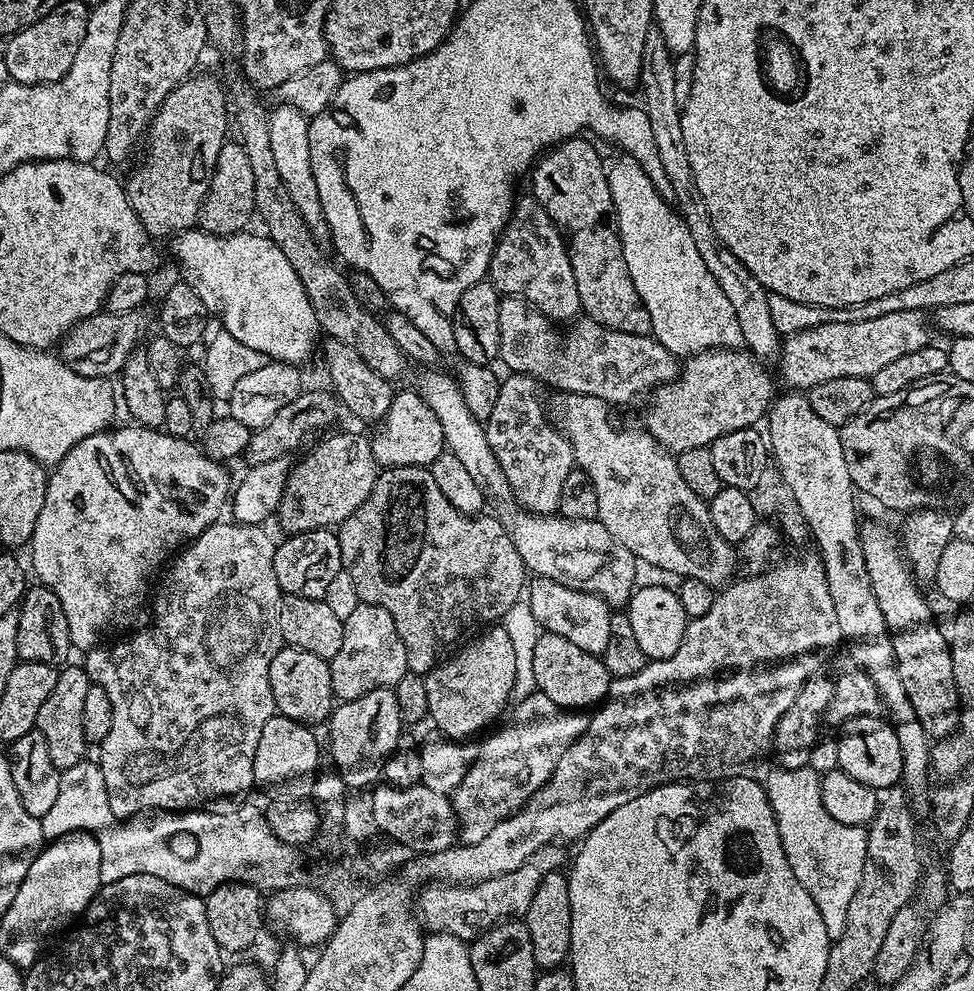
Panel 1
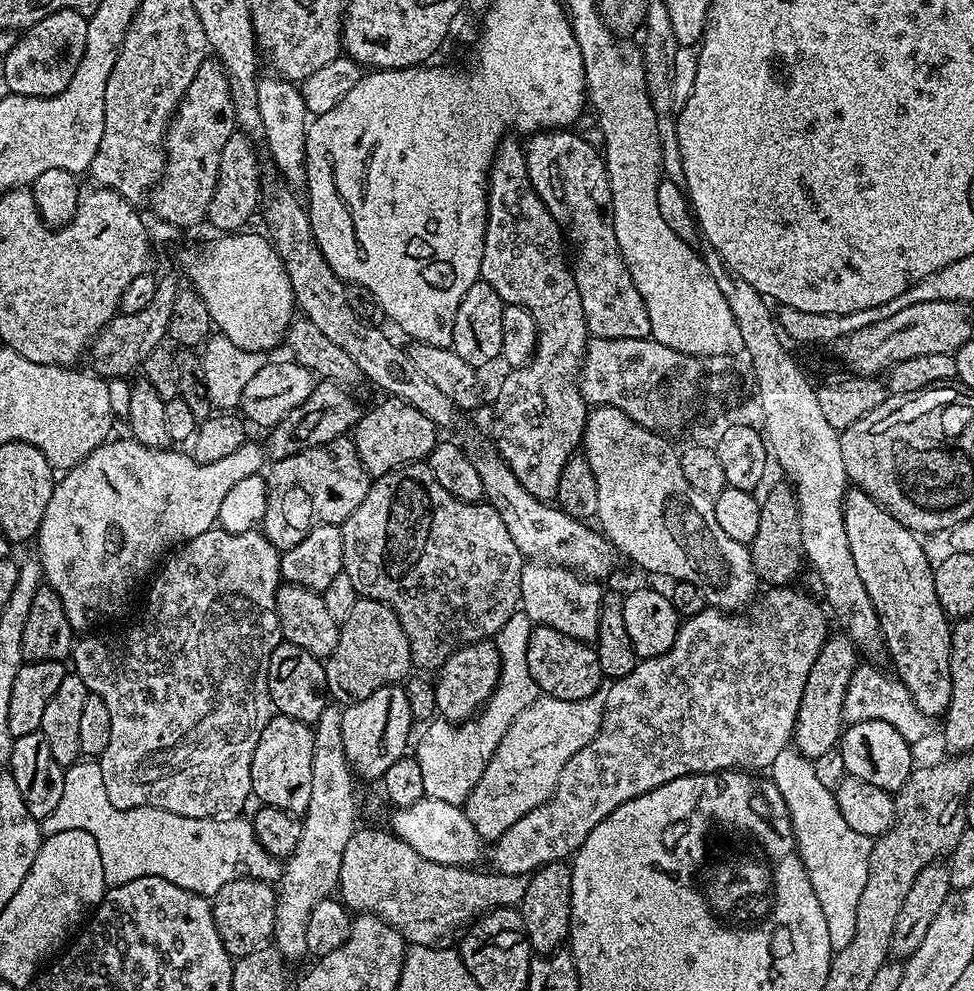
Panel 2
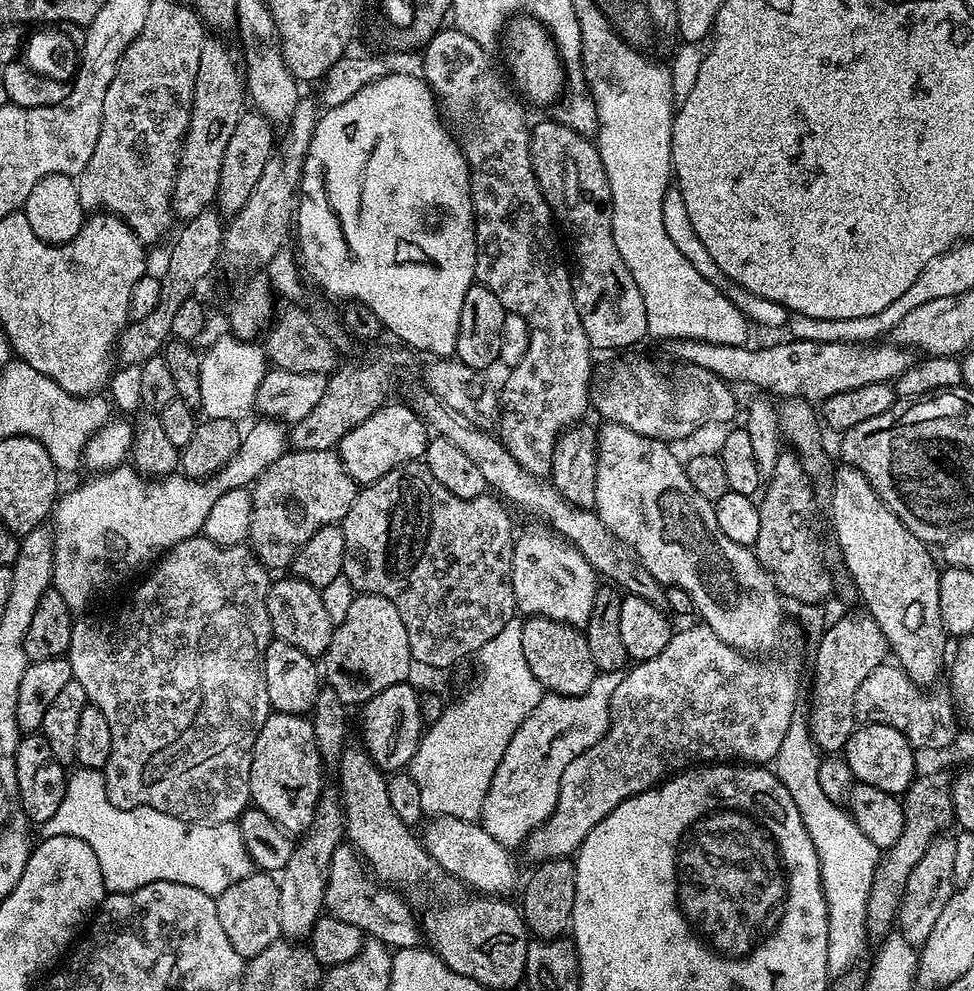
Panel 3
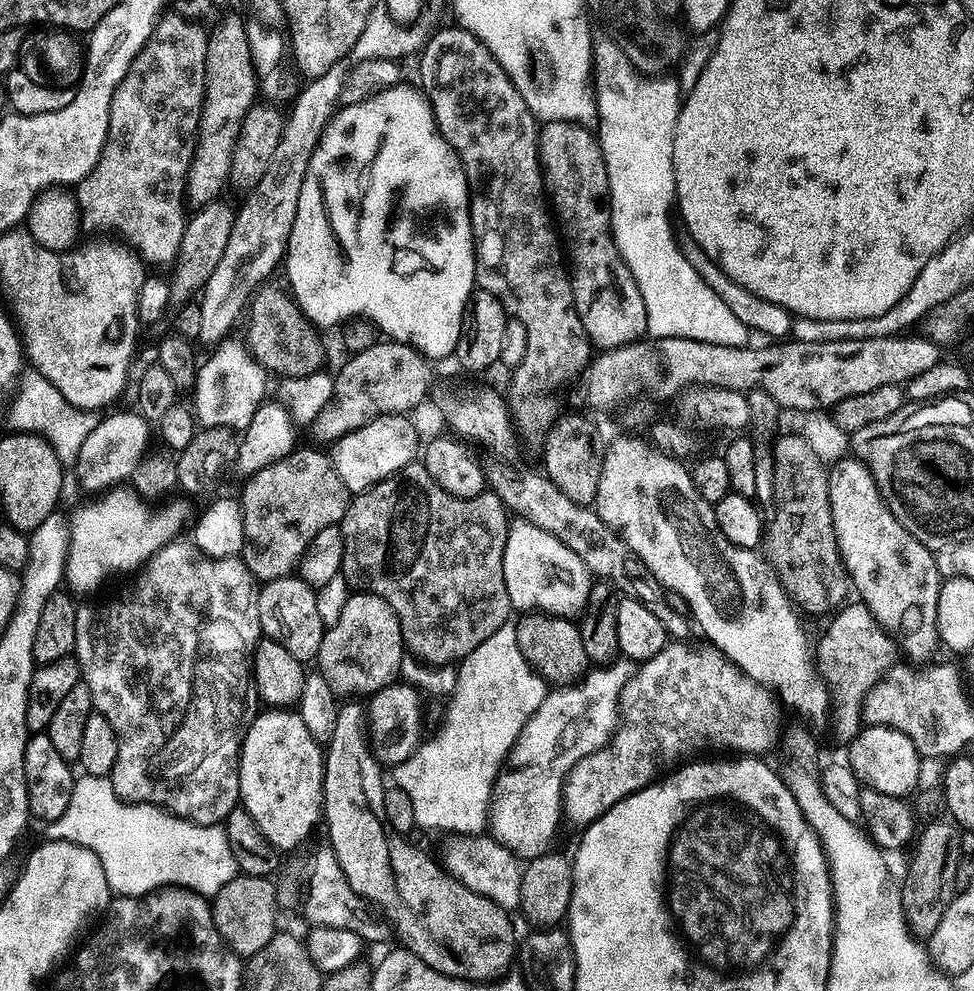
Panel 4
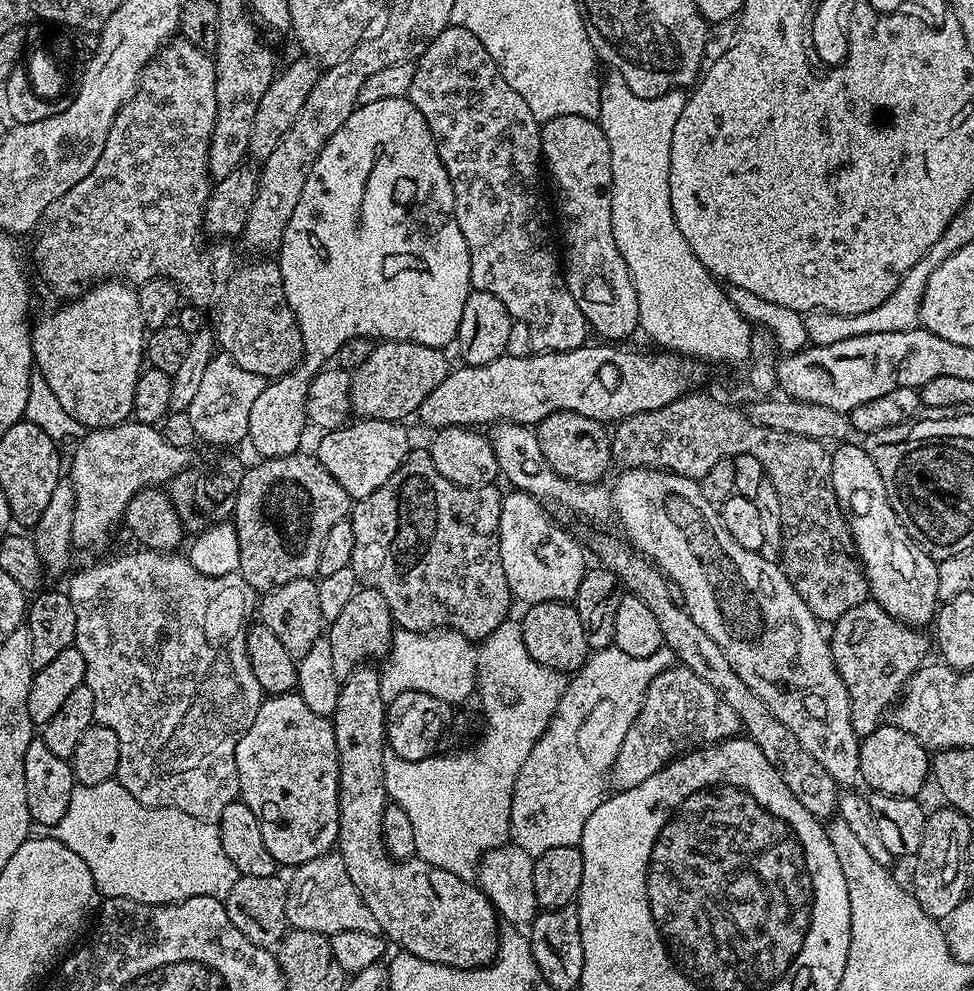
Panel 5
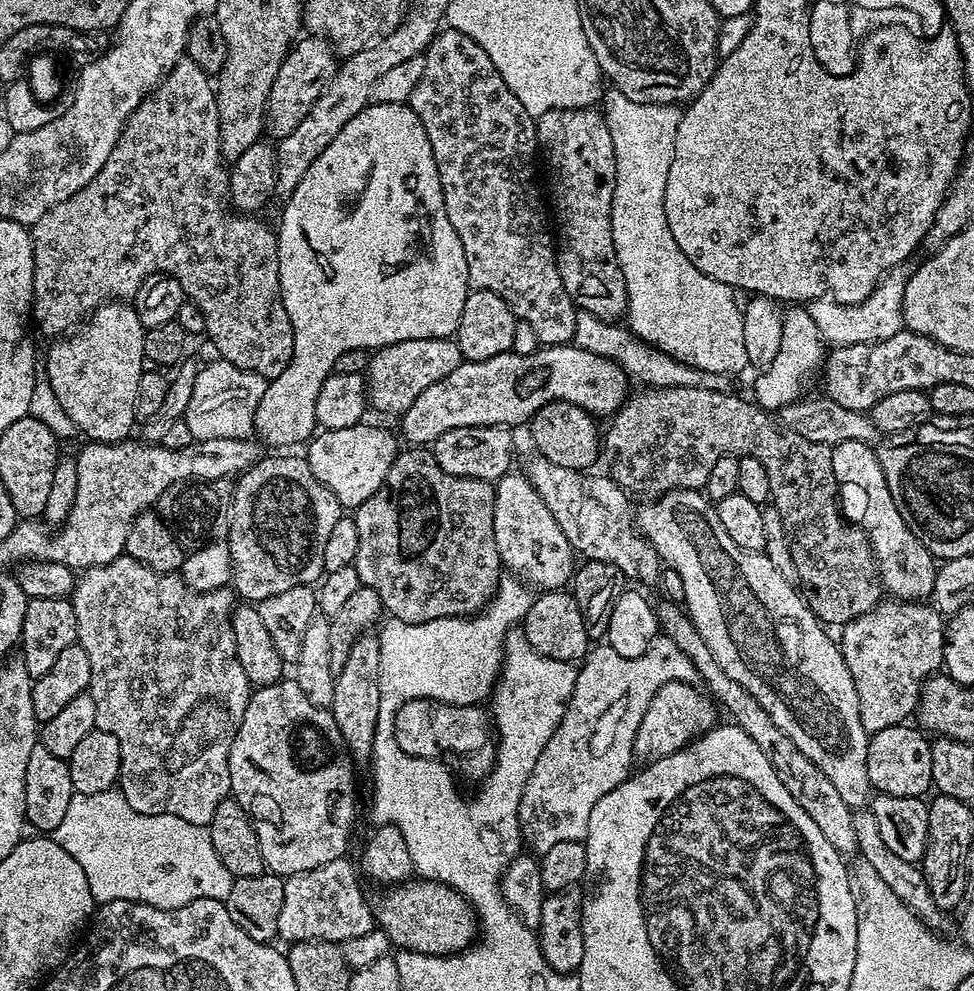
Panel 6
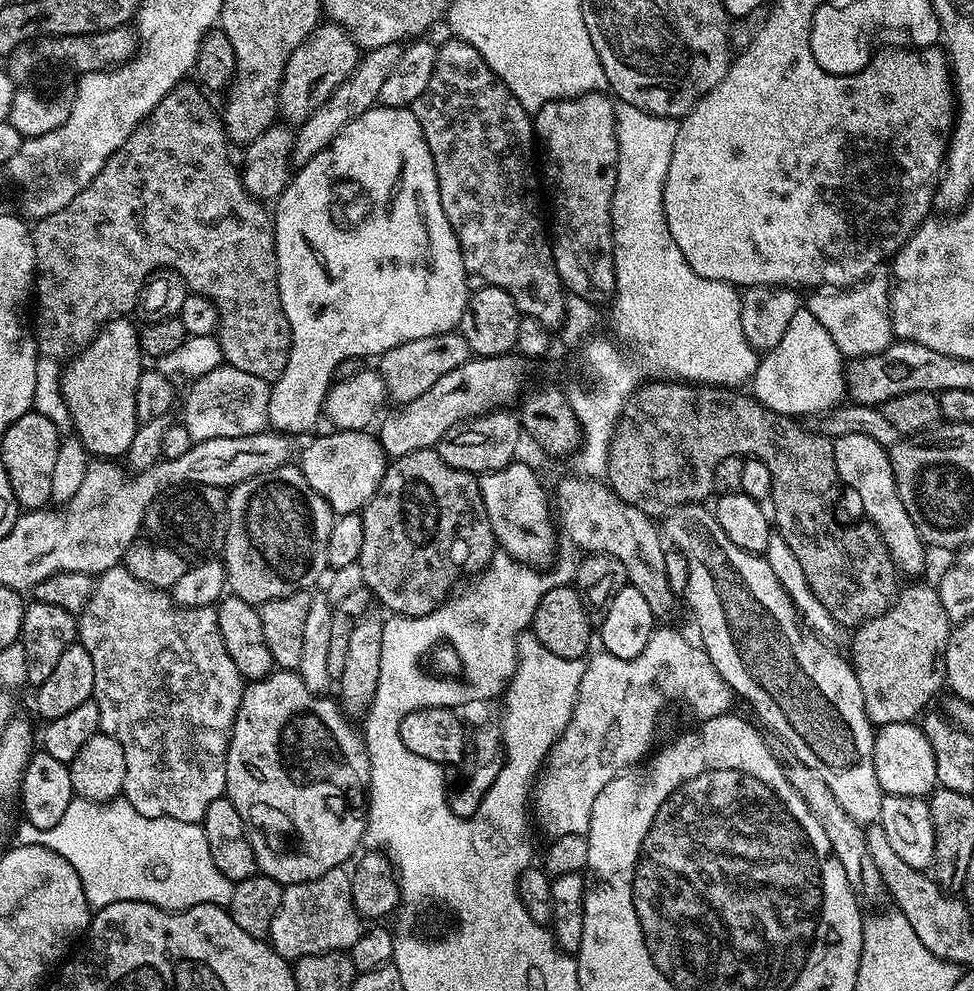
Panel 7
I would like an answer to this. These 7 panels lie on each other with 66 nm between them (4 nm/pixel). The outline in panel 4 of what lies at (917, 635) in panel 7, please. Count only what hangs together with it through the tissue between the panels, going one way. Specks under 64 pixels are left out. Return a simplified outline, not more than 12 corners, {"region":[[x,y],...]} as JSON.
{"region":[[845,603],[814,648],[836,736],[860,733],[864,699],[898,660],[891,631]]}

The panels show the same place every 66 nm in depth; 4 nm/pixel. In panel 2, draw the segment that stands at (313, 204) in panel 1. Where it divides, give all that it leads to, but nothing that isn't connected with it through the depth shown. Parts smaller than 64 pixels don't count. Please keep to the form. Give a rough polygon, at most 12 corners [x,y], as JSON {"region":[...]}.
{"region":[[257,79],[263,143],[293,189],[305,187],[310,113],[299,87]]}

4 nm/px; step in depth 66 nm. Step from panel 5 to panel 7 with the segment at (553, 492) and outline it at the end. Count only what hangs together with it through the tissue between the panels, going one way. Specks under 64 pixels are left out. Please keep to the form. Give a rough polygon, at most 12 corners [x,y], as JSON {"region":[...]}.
{"region":[[603,479],[556,484],[559,527],[613,556],[658,618],[676,608],[653,517]]}

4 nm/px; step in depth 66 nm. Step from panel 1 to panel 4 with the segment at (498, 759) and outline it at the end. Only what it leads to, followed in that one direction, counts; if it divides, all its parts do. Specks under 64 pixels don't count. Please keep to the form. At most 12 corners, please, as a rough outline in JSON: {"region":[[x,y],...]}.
{"region":[[633,661],[553,687],[500,773],[491,835],[553,847],[564,782],[611,741]]}

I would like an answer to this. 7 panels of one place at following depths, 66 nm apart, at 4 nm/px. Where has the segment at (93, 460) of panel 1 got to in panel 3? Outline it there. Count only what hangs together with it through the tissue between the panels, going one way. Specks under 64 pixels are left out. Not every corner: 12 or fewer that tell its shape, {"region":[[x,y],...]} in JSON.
{"region":[[260,418],[205,480],[132,466],[57,499],[52,588],[73,613],[201,535],[288,447]]}

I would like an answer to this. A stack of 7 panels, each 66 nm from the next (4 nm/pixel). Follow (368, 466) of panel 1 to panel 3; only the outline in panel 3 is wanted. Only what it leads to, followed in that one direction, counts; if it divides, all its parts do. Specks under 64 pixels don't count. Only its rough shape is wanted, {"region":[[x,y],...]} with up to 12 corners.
{"region":[[285,451],[250,488],[248,540],[287,569],[358,485],[335,451]]}

